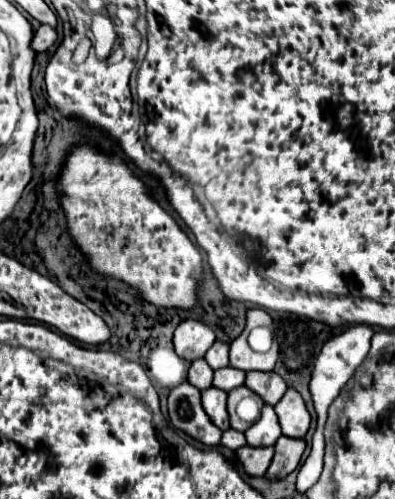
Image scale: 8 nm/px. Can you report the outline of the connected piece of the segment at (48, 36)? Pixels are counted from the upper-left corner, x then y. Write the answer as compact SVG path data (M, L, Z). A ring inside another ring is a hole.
M41 25L41 27L35 31L33 47L35 47L37 53L41 53L41 51L47 51L55 41L57 41L57 31L55 31L55 27Z

